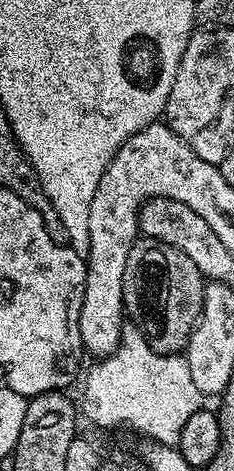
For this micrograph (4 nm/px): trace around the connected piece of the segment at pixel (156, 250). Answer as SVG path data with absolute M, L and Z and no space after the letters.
M138 240L130 248L122 276L122 296L127 317L131 325L144 331L144 339L160 354L180 354L187 347L196 322L200 319L205 285L204 274L198 272L198 264L194 264L186 252L178 252L178 248L170 248L170 244Z

